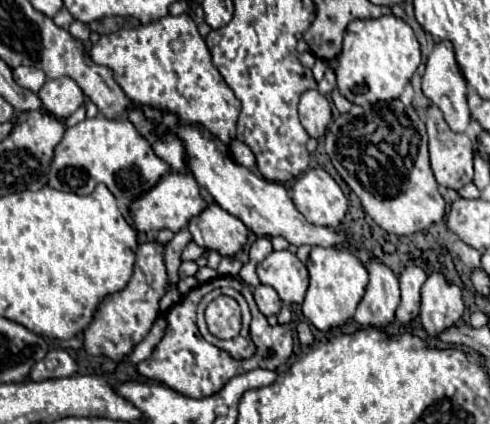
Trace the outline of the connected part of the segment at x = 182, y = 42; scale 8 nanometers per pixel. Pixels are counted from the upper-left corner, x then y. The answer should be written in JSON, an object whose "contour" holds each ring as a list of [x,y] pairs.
{"contour":[[[187,13],[177,17],[167,15],[149,25],[101,35],[89,55],[95,63],[111,69],[113,79],[133,103],[167,109],[179,115],[185,125],[201,123],[223,143],[235,139],[241,103],[213,65],[211,53],[199,35],[195,21]]]}

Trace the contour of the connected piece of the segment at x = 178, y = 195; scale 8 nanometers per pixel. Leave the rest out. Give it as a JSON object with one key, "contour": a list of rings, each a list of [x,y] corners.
{"contour":[[[173,171],[173,173],[167,173],[149,193],[145,193],[143,197],[139,197],[137,201],[131,203],[129,221],[139,233],[145,233],[145,235],[159,231],[159,229],[171,229],[173,233],[177,233],[183,227],[187,227],[187,223],[195,215],[199,215],[199,211],[203,211],[203,207],[207,207],[207,201],[203,199],[197,181],[187,173]]]}

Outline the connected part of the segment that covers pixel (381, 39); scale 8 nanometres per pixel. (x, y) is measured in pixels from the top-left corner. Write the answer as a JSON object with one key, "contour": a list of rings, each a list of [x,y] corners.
{"contour":[[[381,15],[379,19],[357,19],[347,25],[343,51],[337,61],[337,87],[351,103],[375,103],[391,101],[403,93],[403,87],[421,63],[420,44],[413,29],[399,17]]]}

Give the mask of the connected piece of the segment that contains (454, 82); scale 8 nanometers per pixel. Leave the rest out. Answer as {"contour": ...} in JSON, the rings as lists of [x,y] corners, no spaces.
{"contour":[[[451,41],[437,43],[433,53],[429,55],[427,69],[425,69],[425,75],[423,75],[423,93],[429,97],[429,101],[433,105],[437,105],[443,111],[445,121],[453,131],[465,131],[467,129],[467,125],[473,119],[471,111],[469,111],[469,105],[467,105],[467,81],[459,71]]]}

